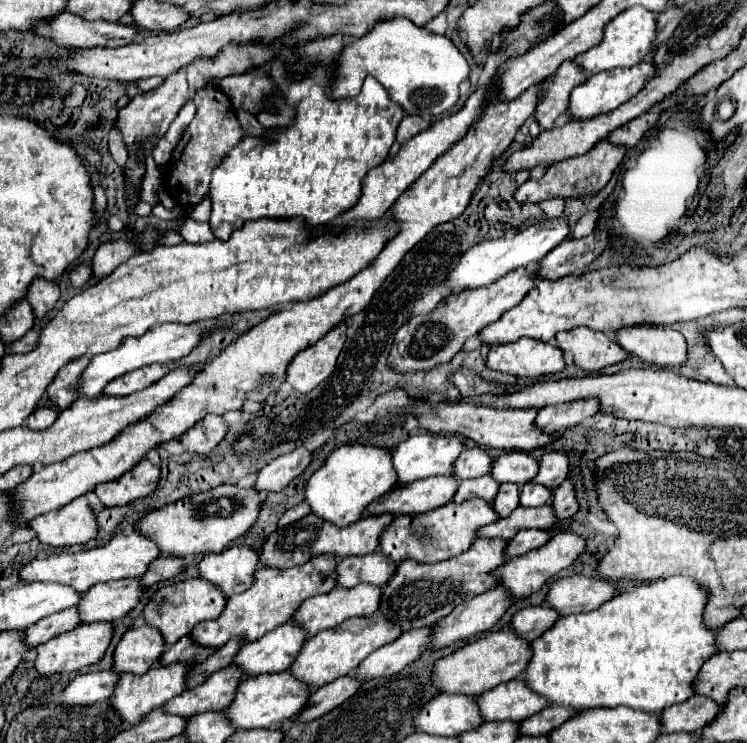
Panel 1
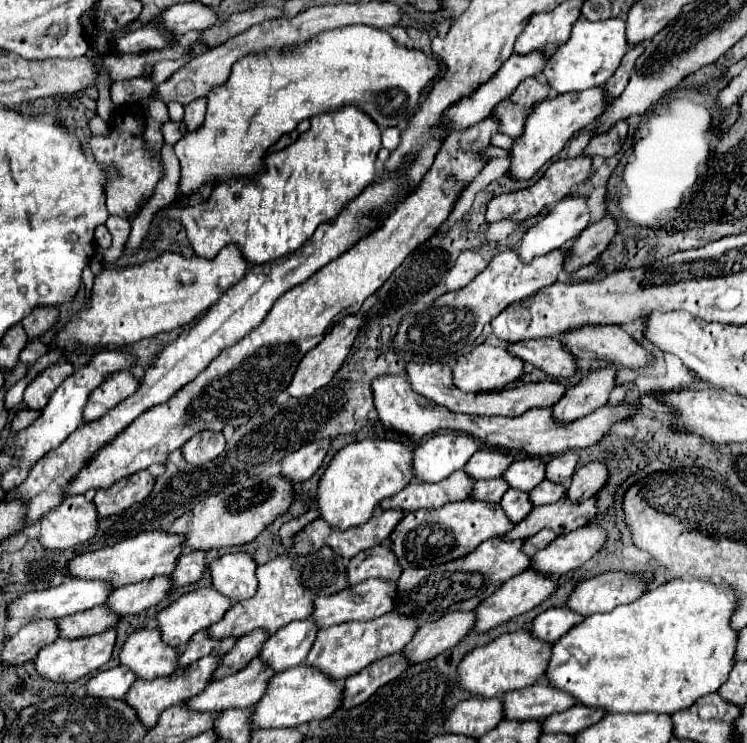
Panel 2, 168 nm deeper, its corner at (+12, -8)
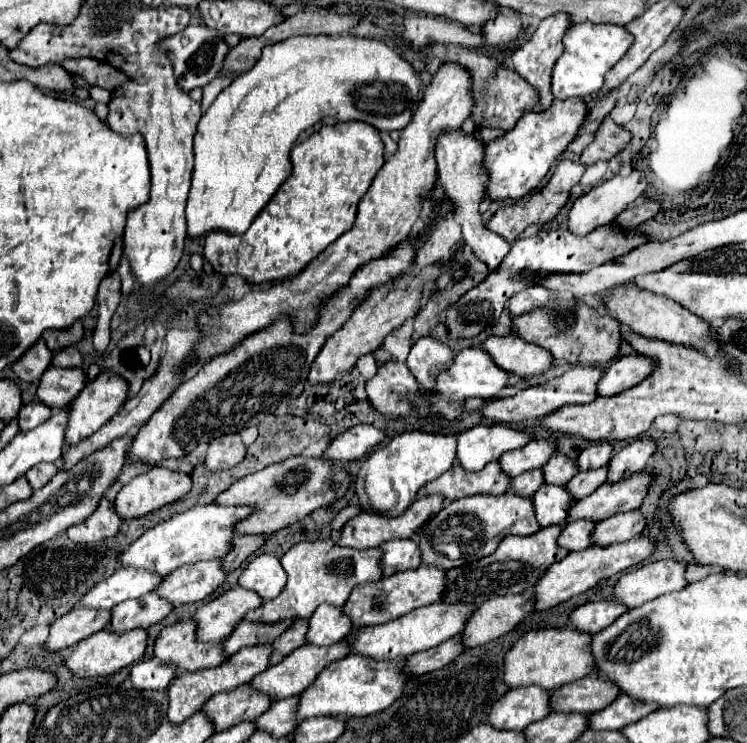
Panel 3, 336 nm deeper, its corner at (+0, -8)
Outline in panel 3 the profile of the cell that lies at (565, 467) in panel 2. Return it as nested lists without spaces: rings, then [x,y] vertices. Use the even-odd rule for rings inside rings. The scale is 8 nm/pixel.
[[[594,443],[578,455],[576,465],[580,471],[590,471],[590,469],[604,467],[610,457],[612,457],[612,445],[610,443]]]

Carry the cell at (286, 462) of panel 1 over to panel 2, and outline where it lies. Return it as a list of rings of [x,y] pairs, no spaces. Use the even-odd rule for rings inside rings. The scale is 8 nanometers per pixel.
[[[326,437],[320,441],[312,441],[308,445],[300,447],[298,451],[286,455],[282,459],[282,475],[288,479],[294,479],[296,483],[310,479],[324,463],[324,457],[326,457],[330,445],[332,445],[332,439]]]

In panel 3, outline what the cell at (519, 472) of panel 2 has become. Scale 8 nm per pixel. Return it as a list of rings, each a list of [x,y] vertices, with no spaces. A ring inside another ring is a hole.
[[[552,455],[548,463],[542,467],[542,471],[544,471],[544,483],[564,485],[568,483],[568,479],[572,479],[578,473],[578,467],[574,459],[566,455]]]

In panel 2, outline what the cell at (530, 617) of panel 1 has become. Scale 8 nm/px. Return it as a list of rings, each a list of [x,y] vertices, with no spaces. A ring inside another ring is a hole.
[[[554,607],[540,613],[534,619],[532,635],[536,639],[556,643],[556,639],[566,635],[574,625],[578,625],[584,619],[586,619],[584,615],[576,615],[576,611],[568,611],[568,607]]]

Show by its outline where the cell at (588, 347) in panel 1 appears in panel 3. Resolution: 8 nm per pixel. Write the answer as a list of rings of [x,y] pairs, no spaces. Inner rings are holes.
[[[514,328],[511,334],[506,337],[488,337],[482,345],[498,367],[504,367],[508,373],[518,377],[540,375],[554,367],[554,357],[546,349],[520,339]]]

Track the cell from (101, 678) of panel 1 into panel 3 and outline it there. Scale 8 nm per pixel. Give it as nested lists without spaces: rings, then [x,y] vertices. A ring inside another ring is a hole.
[[[158,659],[140,661],[130,667],[128,681],[140,691],[164,691],[166,685],[176,677],[176,669],[158,663]]]

